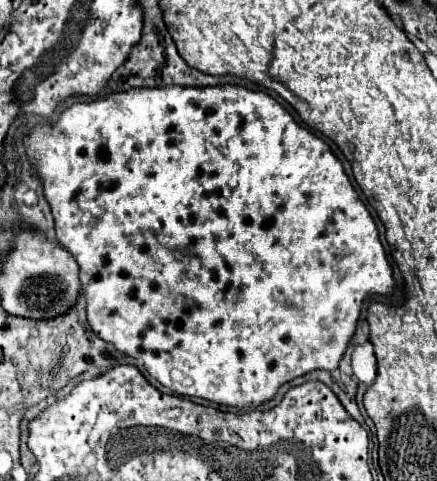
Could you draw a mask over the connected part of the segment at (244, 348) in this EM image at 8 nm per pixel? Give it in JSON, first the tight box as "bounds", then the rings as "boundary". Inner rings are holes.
{"bounds":[24,84,396,410],"boundary":[[[218,84],[218,86],[204,86],[204,88],[192,88],[192,86],[158,86],[158,88],[130,88],[124,92],[116,92],[110,94],[106,98],[100,100],[92,100],[92,102],[76,102],[70,108],[66,108],[60,118],[54,124],[36,124],[24,138],[24,146],[26,146],[26,154],[28,160],[34,168],[34,176],[42,182],[44,188],[44,196],[50,204],[52,216],[54,216],[54,228],[56,228],[56,238],[58,242],[76,258],[78,266],[80,266],[80,280],[82,280],[82,290],[86,296],[86,310],[88,310],[88,324],[92,326],[92,330],[106,342],[114,344],[116,350],[120,350],[126,356],[138,358],[144,362],[144,368],[148,370],[150,376],[154,376],[162,386],[170,388],[174,394],[184,394],[184,396],[196,396],[196,398],[204,398],[216,404],[224,404],[224,406],[234,406],[240,410],[248,410],[248,408],[256,408],[262,406],[266,402],[270,402],[278,388],[298,376],[304,376],[312,370],[336,370],[340,364],[342,354],[348,348],[348,342],[354,336],[358,318],[360,318],[360,310],[362,304],[368,296],[390,296],[396,290],[396,280],[392,274],[392,266],[386,258],[384,246],[380,244],[378,238],[378,230],[376,224],[370,216],[370,212],[366,210],[366,206],[362,204],[362,200],[358,198],[356,190],[352,188],[348,176],[344,174],[344,168],[340,164],[340,160],[330,152],[328,144],[324,140],[320,140],[318,136],[314,136],[310,130],[302,128],[300,124],[294,122],[294,118],[268,94],[264,92],[252,92],[244,86],[236,86],[236,84]]]}

